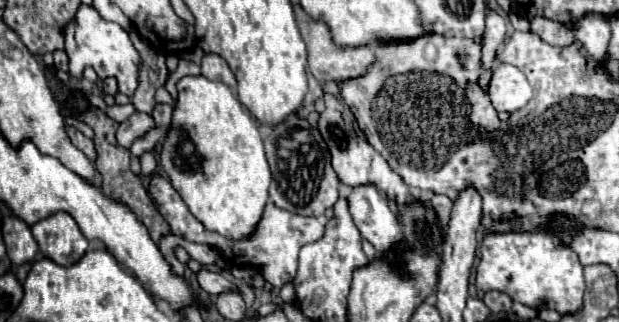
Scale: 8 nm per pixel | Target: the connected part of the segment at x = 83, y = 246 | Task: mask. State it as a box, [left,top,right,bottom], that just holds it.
[32,213,88,265]

